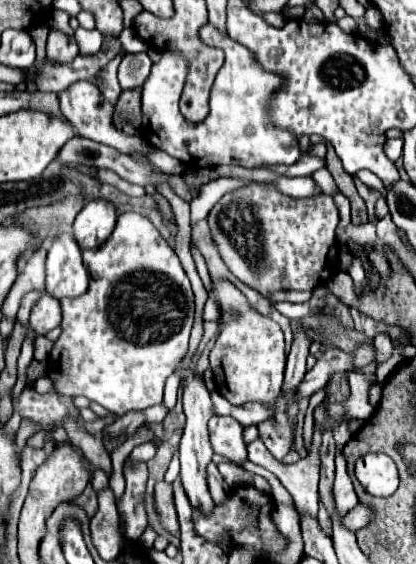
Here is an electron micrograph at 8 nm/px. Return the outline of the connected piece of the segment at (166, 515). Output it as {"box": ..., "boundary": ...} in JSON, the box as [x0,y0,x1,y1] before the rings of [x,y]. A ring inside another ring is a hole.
{"box":[155,481,179,537],"boundary":[[[159,481],[155,485],[155,509],[163,529],[167,529],[173,537],[179,537],[179,521],[173,505],[173,491],[171,485],[165,481]]]}

